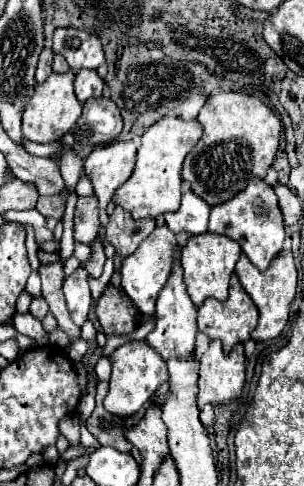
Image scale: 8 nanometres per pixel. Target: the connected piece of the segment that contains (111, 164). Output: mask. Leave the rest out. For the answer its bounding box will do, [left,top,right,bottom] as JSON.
[84,142,136,228]

